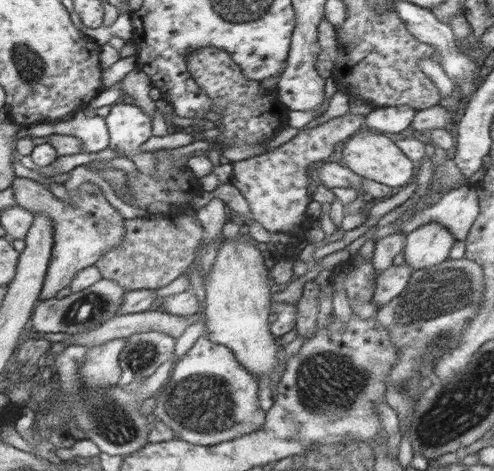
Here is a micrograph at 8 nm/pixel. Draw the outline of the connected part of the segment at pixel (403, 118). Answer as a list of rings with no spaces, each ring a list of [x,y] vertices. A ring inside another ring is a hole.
[[[408,104],[379,107],[365,116],[365,127],[384,134],[396,134],[411,126],[416,110]]]

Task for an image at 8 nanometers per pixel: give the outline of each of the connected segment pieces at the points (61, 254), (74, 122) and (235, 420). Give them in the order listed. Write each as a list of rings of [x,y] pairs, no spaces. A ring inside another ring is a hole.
[[[18,178],[13,181],[13,197],[20,207],[32,211],[32,214],[46,213],[54,223],[54,247],[51,260],[42,285],[41,298],[51,299],[58,290],[70,286],[82,270],[93,267],[94,264],[108,251],[118,247],[122,239],[126,238],[124,218],[118,210],[103,196],[101,189],[86,182],[78,189],[69,192],[69,200],[60,202],[45,185]]]
[[[78,112],[66,122],[66,130],[81,141],[81,153],[93,154],[105,150],[109,146],[109,132],[105,121],[100,116],[89,118]]]
[[[202,334],[177,361],[172,377],[156,395],[155,408],[151,413],[156,415],[156,421],[160,420],[172,428],[174,439],[190,441],[201,446],[217,445],[262,428],[266,412],[258,408],[256,392],[258,377],[237,360],[233,350],[211,341],[208,336]]]

